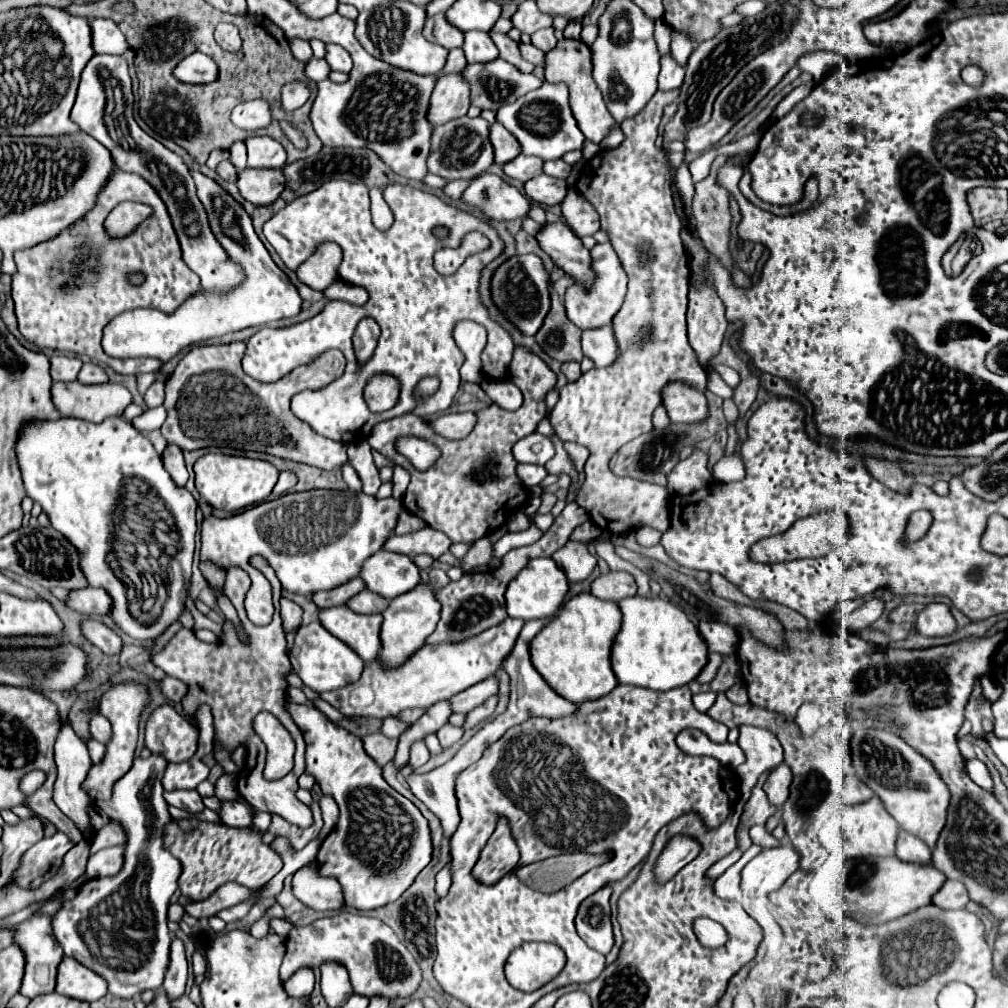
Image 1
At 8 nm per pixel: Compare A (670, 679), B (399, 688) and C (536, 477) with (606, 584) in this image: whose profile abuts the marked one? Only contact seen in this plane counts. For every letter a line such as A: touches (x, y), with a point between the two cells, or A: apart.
A: touches (626, 597)
B: apart
C: apart

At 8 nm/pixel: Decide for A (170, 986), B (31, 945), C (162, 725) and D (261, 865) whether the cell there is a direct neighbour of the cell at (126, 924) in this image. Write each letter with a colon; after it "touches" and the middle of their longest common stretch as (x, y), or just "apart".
A: touches (168, 962)
B: touches (54, 937)
C: touches (160, 756)
D: touches (169, 850)

